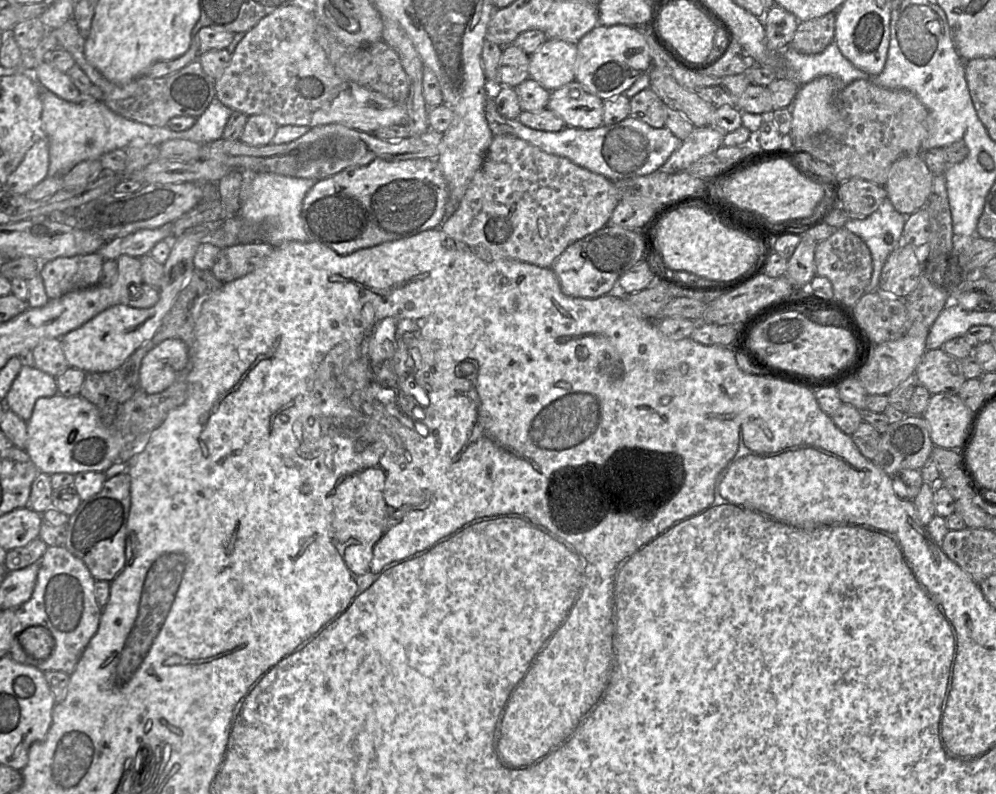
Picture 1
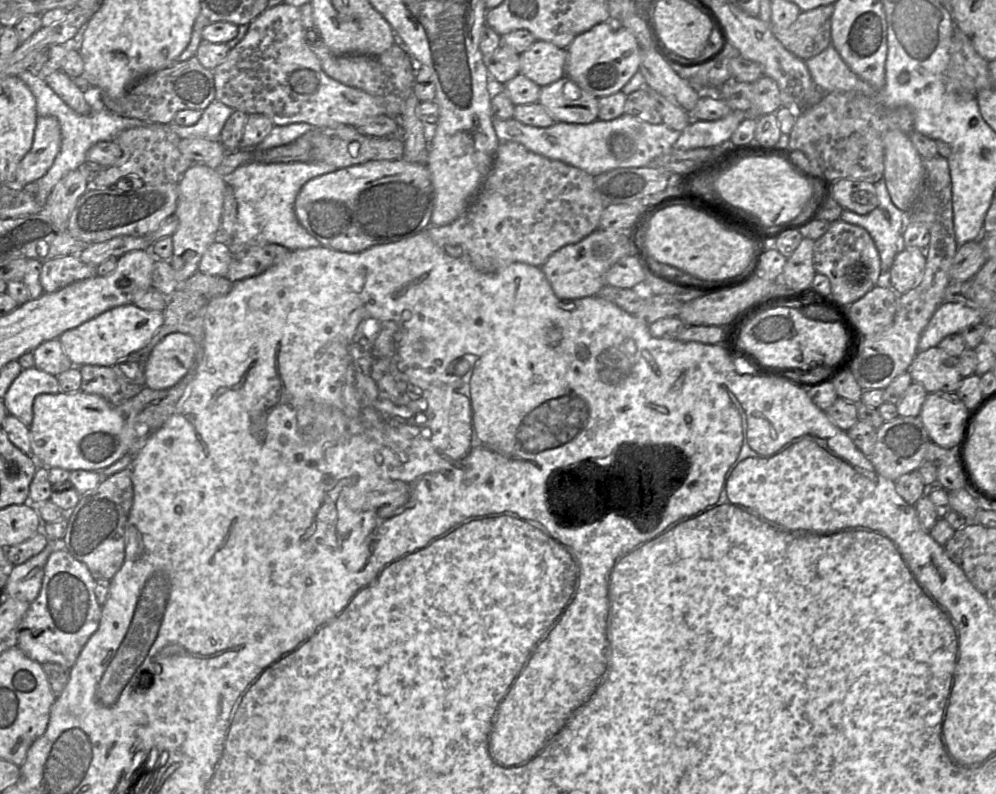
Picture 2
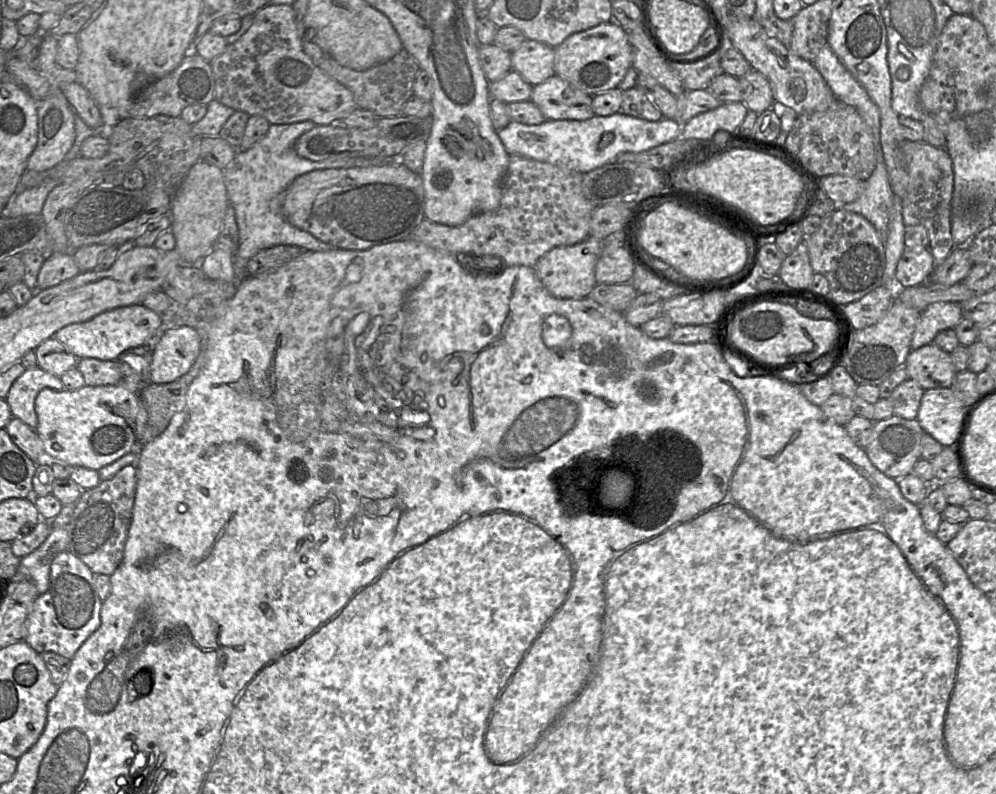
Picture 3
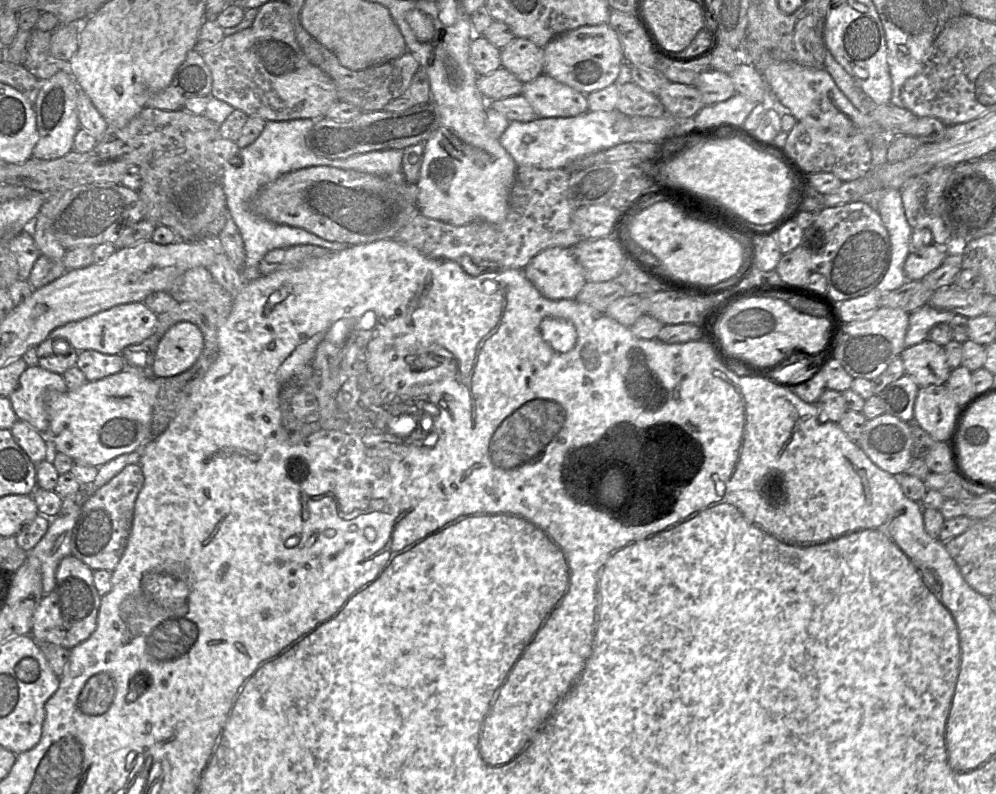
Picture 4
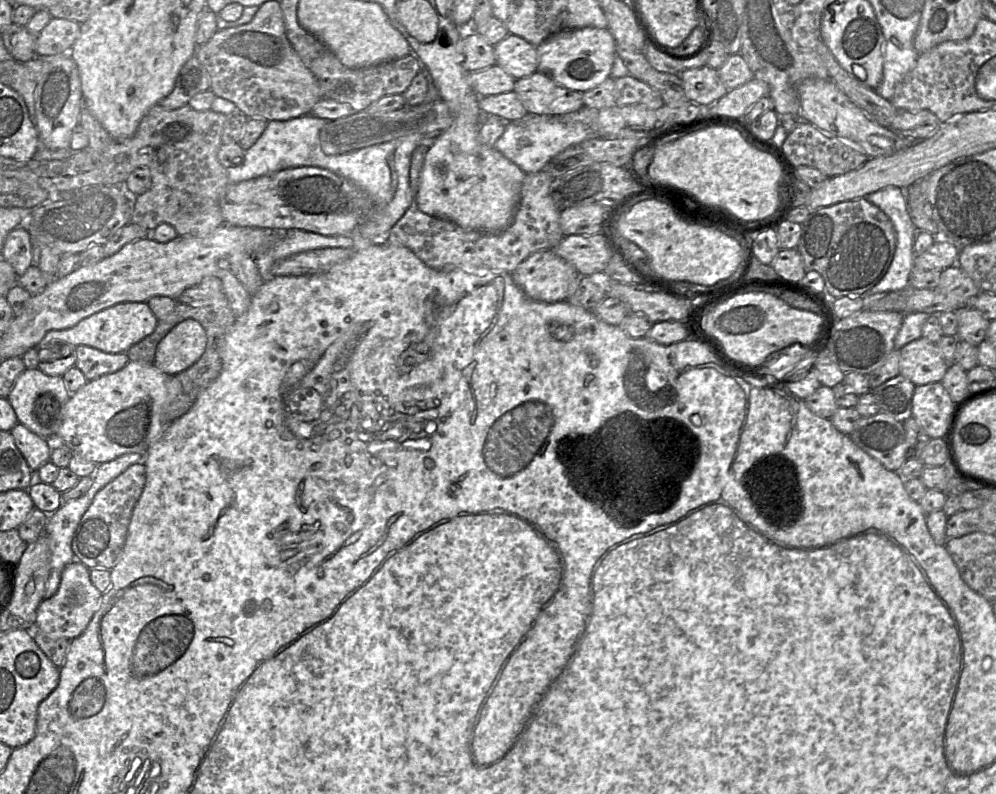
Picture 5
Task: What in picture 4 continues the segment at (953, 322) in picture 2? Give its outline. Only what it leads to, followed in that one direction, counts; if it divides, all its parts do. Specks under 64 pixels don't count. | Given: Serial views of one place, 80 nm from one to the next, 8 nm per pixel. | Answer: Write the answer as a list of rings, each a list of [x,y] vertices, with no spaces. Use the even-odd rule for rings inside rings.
[[[924,305],[909,313],[909,323],[904,348],[916,345],[928,338],[929,331],[939,323],[949,323],[955,313]]]

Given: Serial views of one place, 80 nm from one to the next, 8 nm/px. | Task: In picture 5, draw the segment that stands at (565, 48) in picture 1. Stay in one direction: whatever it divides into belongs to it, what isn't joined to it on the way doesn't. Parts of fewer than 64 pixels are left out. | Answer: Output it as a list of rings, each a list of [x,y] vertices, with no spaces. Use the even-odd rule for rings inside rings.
[[[509,34],[494,45],[496,64],[515,80],[528,77],[537,71],[536,48],[525,39]]]

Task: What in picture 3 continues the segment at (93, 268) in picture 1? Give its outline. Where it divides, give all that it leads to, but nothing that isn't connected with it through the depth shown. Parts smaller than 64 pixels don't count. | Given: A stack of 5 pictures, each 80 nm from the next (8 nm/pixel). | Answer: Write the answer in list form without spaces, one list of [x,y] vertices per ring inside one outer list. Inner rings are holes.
[[[71,251],[55,253],[45,259],[40,268],[37,277],[37,290],[56,286],[80,272],[80,268],[77,266]]]

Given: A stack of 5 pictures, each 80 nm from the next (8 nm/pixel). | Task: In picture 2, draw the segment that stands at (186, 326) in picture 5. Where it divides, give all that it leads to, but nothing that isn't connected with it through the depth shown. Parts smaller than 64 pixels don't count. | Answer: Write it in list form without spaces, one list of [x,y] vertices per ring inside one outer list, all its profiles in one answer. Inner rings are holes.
[[[181,332],[164,337],[152,350],[146,367],[146,387],[168,389],[177,384],[195,363],[196,345],[193,338]]]

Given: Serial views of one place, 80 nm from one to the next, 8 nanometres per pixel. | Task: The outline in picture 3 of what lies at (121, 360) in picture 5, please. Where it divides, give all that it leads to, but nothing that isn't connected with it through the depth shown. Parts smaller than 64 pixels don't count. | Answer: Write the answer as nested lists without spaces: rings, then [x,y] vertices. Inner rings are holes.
[[[81,358],[78,360],[77,368],[84,377],[85,385],[88,386],[117,385],[121,379],[117,360]]]

